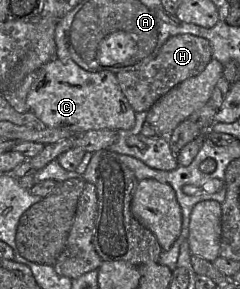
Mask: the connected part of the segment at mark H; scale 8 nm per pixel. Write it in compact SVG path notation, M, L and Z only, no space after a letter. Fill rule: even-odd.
M190 34L175 35L163 44L156 58L143 67L116 73L117 81L133 110L147 112L172 88L201 73L211 59L212 48L207 39Z

